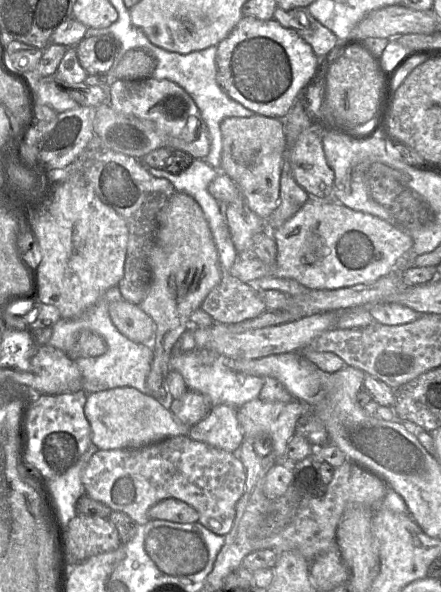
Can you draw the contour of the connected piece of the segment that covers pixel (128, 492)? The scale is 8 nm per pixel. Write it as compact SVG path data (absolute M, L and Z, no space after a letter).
M187 435L167 438L165 440L162 440L160 442L154 443L152 445L140 449L97 450L90 458L88 464L86 465L82 473L82 483L86 495L108 506L112 511L121 511L127 514L138 525L144 525L147 522L149 522L150 518L148 516L148 510L150 509L150 507L152 507L161 500L167 498L175 498L182 500L185 503L192 506L199 514L198 522L200 522L208 530L222 536L227 535L233 527L233 523L236 516L237 503L245 491L245 482L246 482L246 472L244 470L244 466L242 462L239 460L239 458L234 455L234 453L215 448L203 442L192 440Z

